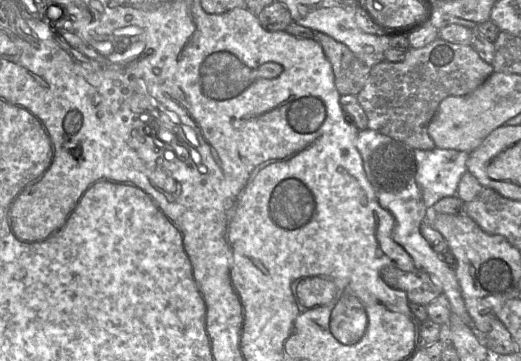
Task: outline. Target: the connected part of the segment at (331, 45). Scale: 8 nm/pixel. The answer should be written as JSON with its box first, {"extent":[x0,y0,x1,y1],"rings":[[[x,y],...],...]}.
{"extent":[313,33,371,96],"rings":[[[314,33],[313,39],[319,43],[332,67],[339,94],[357,96],[366,83],[371,67],[360,61],[344,44],[324,33]]]}

